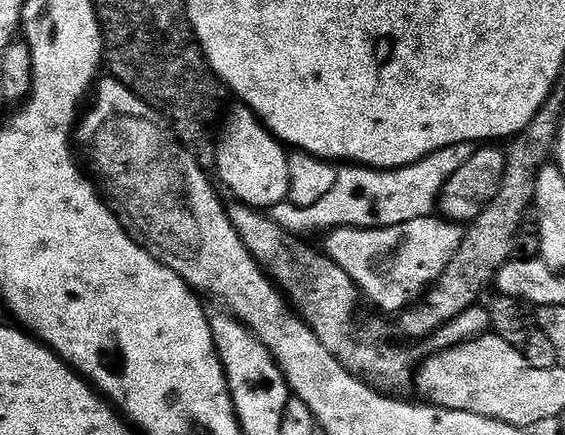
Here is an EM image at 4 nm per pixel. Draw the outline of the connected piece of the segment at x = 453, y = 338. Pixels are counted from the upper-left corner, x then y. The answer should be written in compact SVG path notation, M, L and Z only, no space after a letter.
M232 201L227 206L227 215L233 228L237 228L245 248L249 248L251 255L274 279L280 291L286 292L289 298L291 296L290 301L303 321L311 327L317 340L321 340L321 344L329 348L331 355L346 370L361 379L366 379L380 391L403 392L399 390L405 389L410 382L412 385L413 371L424 358L437 354L440 350L472 342L474 338L480 338L482 334L491 330L490 309L486 305L476 304L461 312L461 316L453 316L449 324L442 326L430 338L422 339L421 344L408 345L411 346L408 350L391 346L391 330L387 327L386 317L375 316L379 318L371 318L368 322L359 319L359 302L361 303L359 287L355 285L349 272L345 272L345 268L338 266L326 253L319 251L318 254L313 247L298 242L303 240L292 236L286 229L283 231L273 219L267 218L271 216L264 211L256 210L253 206Z

